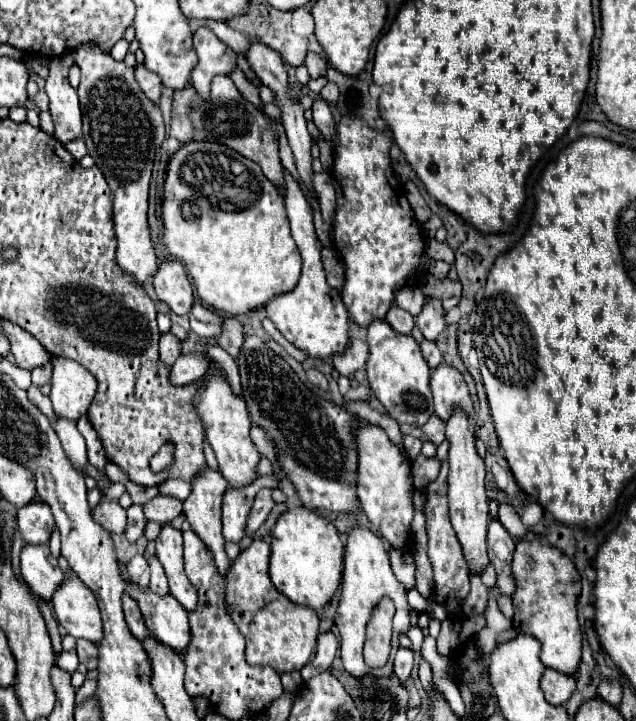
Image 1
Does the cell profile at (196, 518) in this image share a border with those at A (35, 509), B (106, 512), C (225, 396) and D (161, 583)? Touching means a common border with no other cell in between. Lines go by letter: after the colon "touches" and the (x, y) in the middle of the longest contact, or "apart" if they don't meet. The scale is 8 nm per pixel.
A: apart
B: apart
C: touches (224, 478)
D: apart

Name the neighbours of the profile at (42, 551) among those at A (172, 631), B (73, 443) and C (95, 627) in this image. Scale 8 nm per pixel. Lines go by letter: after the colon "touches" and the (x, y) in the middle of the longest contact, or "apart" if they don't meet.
A: apart
B: apart
C: touches (58, 589)

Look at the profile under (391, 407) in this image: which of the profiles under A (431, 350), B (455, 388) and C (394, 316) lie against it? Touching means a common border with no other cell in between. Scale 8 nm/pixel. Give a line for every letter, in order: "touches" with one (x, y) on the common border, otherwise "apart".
A: touches (424, 357)
B: touches (431, 392)
C: touches (395, 330)

